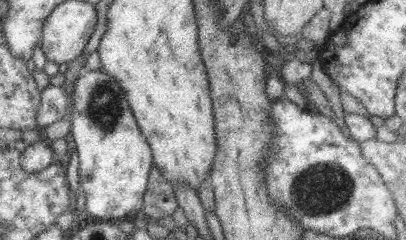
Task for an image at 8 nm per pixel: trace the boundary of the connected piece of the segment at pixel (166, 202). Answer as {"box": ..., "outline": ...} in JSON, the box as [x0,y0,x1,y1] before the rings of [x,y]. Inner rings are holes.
{"box":[142,164,178,222],"outline":[[[154,164],[142,200],[142,216],[158,222],[161,218],[172,216],[178,206],[172,183]]]}

